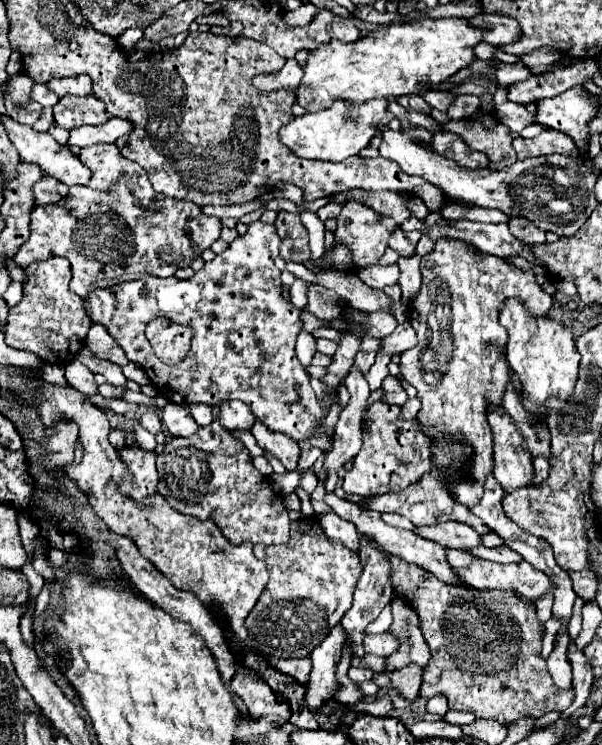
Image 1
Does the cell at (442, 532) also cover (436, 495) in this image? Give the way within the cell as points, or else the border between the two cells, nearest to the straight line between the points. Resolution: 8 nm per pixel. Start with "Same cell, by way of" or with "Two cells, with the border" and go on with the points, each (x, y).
Two cells, with the border (416, 527), (431, 526), (435, 523), (450, 520), (460, 521), (475, 529), (482, 536)

